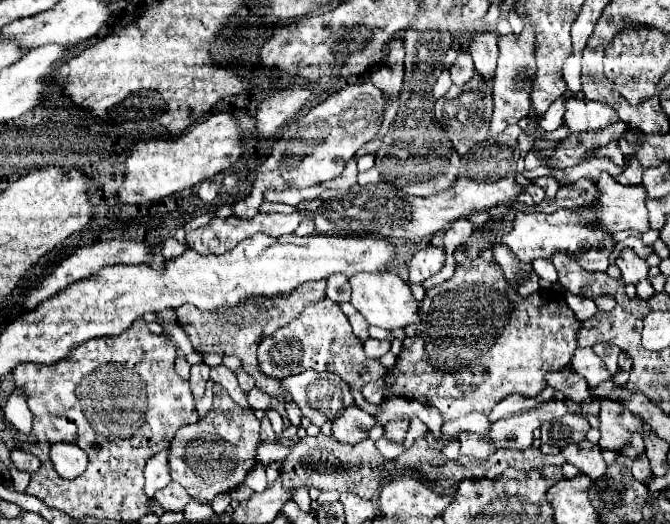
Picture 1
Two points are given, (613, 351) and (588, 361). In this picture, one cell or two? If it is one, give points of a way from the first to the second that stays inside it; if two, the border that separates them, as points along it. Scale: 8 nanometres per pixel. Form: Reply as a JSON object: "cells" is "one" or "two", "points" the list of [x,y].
{"cells":"two","points":[[592,347],[593,351],[606,363],[607,369],[609,369],[609,371],[613,375]]}

